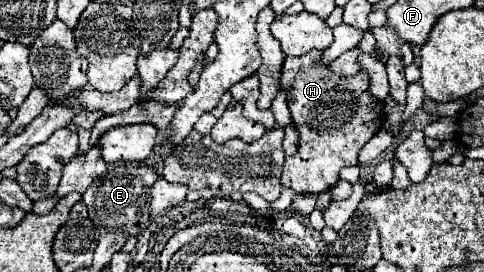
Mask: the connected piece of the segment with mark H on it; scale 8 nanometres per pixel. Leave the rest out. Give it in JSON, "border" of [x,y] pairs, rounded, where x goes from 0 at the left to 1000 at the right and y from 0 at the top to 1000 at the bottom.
{"border":[[[663,199],[589,206],[585,257],[581,257],[581,316],[593,331],[601,434],[618,485],[618,551],[610,574],[589,581],[581,676],[589,691],[610,699],[614,713],[659,713],[688,691],[692,669],[700,662],[700,625],[709,610],[742,603],[738,559],[795,449],[791,375],[775,368],[762,346],[762,279],[754,265],[742,265],[738,279],[721,279],[721,287],[700,287],[692,272],[684,279],[676,243],[663,243],[659,221],[663,221]]]}

